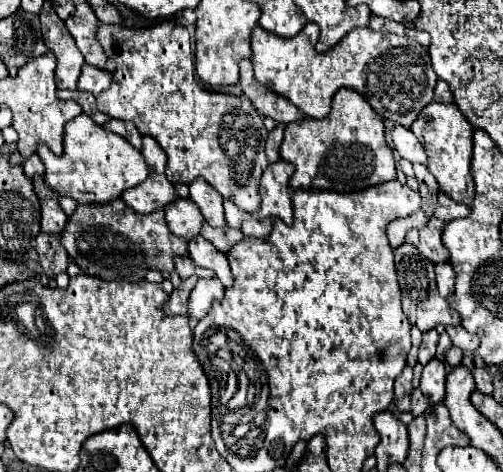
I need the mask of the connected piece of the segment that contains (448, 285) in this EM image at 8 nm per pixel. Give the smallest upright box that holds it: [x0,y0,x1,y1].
[436,262,456,298]

